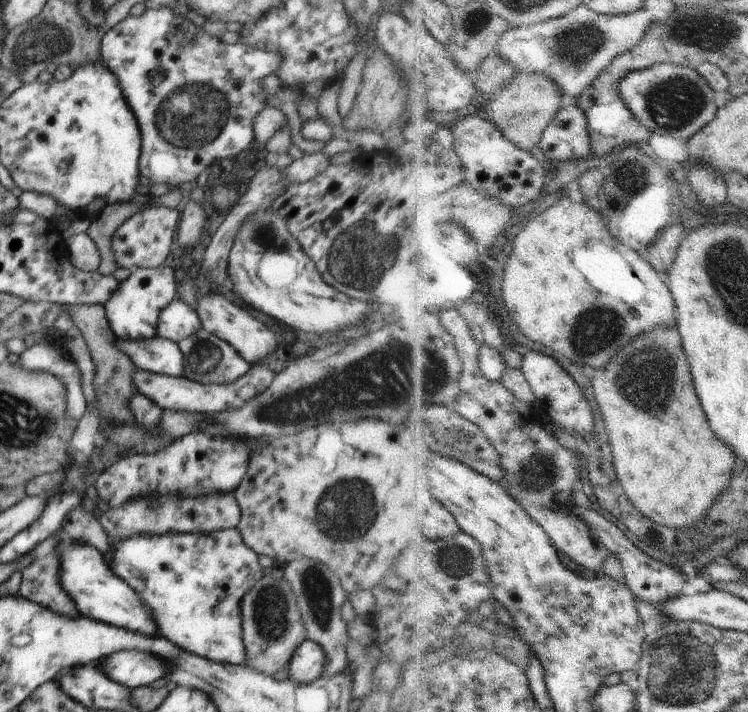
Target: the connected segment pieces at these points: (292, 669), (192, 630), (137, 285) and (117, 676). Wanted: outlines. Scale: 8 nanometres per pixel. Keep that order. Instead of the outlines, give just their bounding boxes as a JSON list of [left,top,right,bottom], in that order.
[[289,638,325,685],[110,528,264,665],[103,266,177,339],[100,650,164,686]]

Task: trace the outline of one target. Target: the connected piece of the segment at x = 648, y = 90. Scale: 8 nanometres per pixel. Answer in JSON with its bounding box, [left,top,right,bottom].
[619,63,721,138]

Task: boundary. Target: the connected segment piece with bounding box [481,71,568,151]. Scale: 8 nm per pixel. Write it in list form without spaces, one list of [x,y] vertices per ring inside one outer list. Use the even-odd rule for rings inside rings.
[[[519,71],[502,93],[493,97],[481,111],[520,148],[530,151],[536,146],[541,146],[546,129],[567,104],[565,90],[554,79],[542,73]]]

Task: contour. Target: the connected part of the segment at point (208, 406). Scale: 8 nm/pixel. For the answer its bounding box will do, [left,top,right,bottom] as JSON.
[133,364,277,412]

